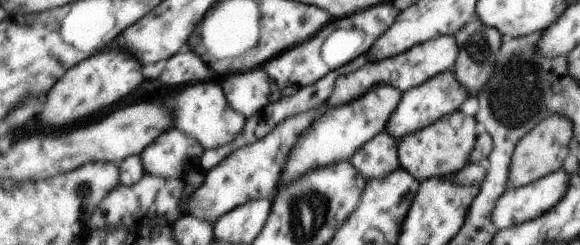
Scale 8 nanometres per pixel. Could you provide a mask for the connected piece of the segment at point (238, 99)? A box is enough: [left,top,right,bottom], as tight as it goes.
[220,65,281,117]

